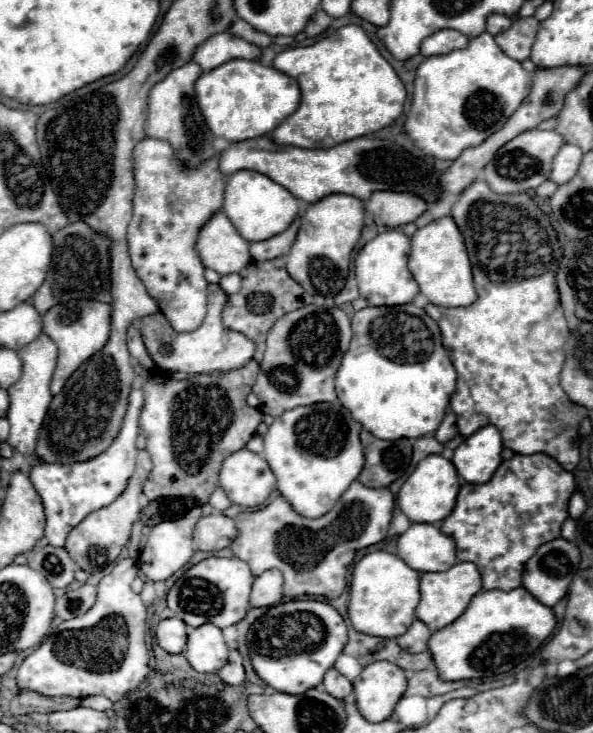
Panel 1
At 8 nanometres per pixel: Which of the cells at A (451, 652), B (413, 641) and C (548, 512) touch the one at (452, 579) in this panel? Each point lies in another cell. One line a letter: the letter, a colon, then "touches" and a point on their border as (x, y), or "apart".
A: touches (459, 616)
B: touches (425, 623)
C: touches (477, 569)

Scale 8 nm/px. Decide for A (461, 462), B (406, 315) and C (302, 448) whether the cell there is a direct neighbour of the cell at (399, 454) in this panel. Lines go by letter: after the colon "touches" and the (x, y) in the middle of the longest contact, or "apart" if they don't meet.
A: apart
B: touches (379, 438)
C: touches (363, 453)

